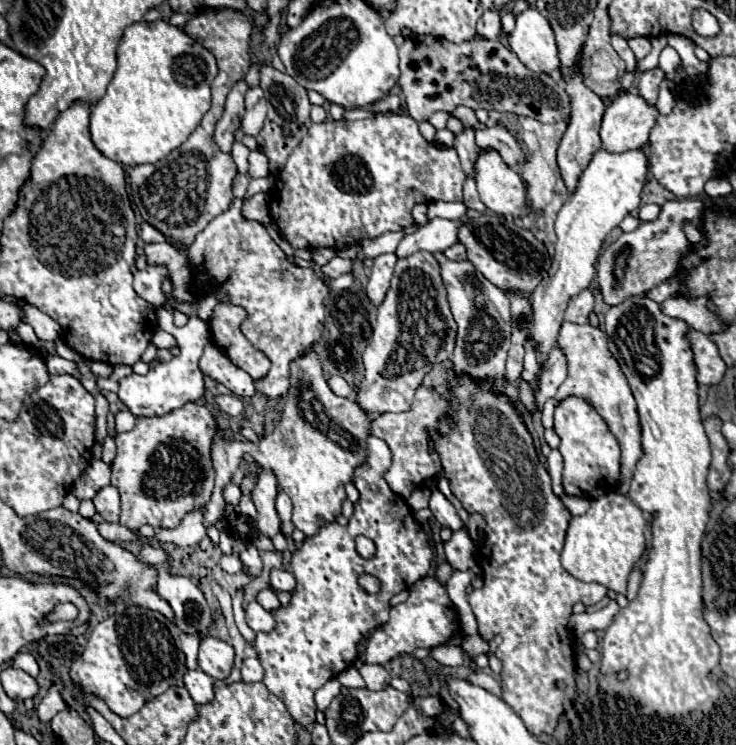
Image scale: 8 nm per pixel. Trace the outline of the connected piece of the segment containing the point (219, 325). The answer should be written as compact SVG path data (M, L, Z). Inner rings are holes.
M217 303L215 313L209 321L211 339L227 353L227 357L237 367L247 371L253 379L261 379L263 375L267 375L271 363L267 363L267 357L261 351L255 351L251 343L243 339L239 323L243 323L241 307L231 307L229 303Z

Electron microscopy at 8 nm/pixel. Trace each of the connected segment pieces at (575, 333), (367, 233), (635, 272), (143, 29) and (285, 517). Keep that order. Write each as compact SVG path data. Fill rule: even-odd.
M565 321L561 331L559 331L557 343L563 347L563 351L567 355L569 375L567 375L563 387L559 387L555 399L563 401L565 397L571 397L571 395L581 397L589 405L593 405L597 409L597 413L605 419L605 423L609 425L609 431L615 435L615 439L619 441L619 447L621 447L621 477L619 477L617 493L627 497L635 465L643 455L637 403L631 395L629 383L627 383L619 363L611 355L609 347L607 347L607 335L601 329L595 329L591 325L575 325L575 323Z
M385 111L361 121L327 119L311 125L303 143L289 155L285 169L279 173L269 209L273 221L295 249L341 249L413 225L411 209L417 203L463 201L463 183L465 173L453 147L441 147L423 139L409 115Z
M695 197L689 199L673 199L661 205L661 215L651 223L641 223L633 233L623 233L617 241L613 241L599 257L599 289L603 293L605 303L619 305L623 299L629 299L631 293L645 293L671 275L677 273L679 259L689 251L691 243L683 233L683 223L701 217L703 203Z
M157 19L153 23L139 21L125 29L117 51L117 61L117 71L105 95L91 111L91 139L103 155L123 165L141 165L165 159L193 133L201 117L211 107L211 81L217 75L215 57L183 29Z
M283 491L277 495L277 513L279 513L281 525L283 525L283 533L291 535L295 531L295 525L291 523L291 499Z

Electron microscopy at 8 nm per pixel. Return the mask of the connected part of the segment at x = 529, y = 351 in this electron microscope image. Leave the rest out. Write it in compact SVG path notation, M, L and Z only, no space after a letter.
M525 339L525 361L523 361L523 373L521 373L521 377L523 377L523 379L535 379L537 365L539 365L539 363L535 363L533 343L531 343L531 339Z

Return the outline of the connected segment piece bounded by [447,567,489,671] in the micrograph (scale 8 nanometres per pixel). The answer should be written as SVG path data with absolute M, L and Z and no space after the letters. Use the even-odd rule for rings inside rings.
M479 567L469 569L469 571L455 571L455 573L451 575L451 579L447 581L447 593L449 593L451 601L455 603L457 613L459 613L459 617L461 617L463 625L465 625L465 631L467 631L467 639L463 641L463 649L471 655L471 657L469 657L469 659L471 659L471 663L469 663L471 671L477 671L475 659L473 659L473 655L477 655L477 647L481 645L481 647L479 647L481 653L487 653L487 651L489 651L489 643L487 643L483 637L479 639L477 629L471 627L471 623L473 623L473 625L477 625L477 623L475 623L475 615L473 615L473 611L471 611L471 605L469 605L469 601L467 601L467 591L465 591L465 589L473 583L473 579L477 579L477 577L481 577ZM473 641L477 641L477 643L473 645ZM485 645L487 645L487 651L485 651Z

